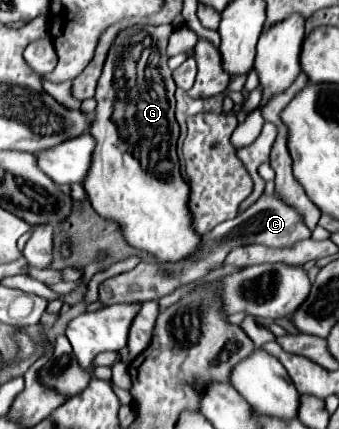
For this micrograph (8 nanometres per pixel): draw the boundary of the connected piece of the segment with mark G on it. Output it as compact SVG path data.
M173 25L127 27L115 39L103 75L97 83L97 109L91 135L97 139L91 171L83 183L93 209L121 227L127 243L139 251L151 253L159 263L177 263L199 251L201 235L193 229L193 213L189 209L189 185L181 177L177 139L179 123L175 119L175 81L167 67L167 41Z

